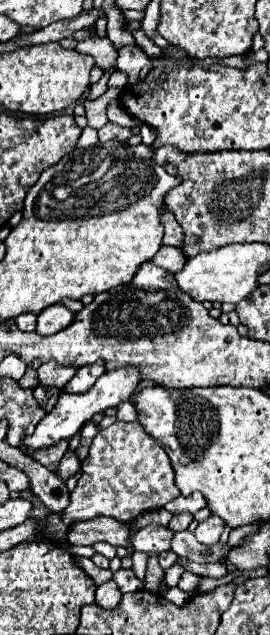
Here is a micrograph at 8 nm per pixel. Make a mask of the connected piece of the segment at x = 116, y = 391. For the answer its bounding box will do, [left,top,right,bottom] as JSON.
[25,366,141,448]

